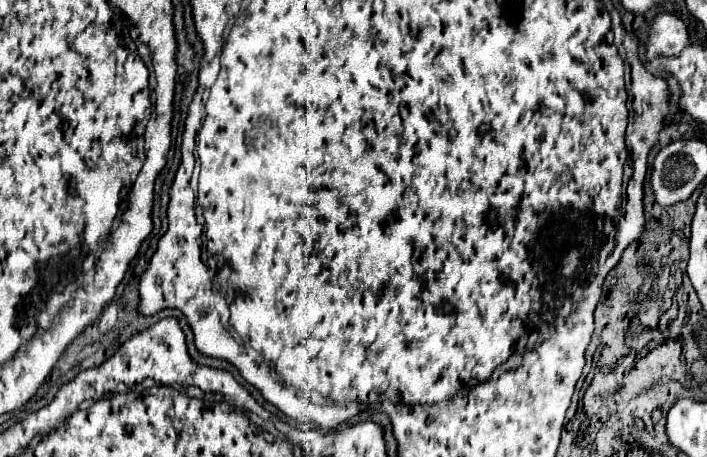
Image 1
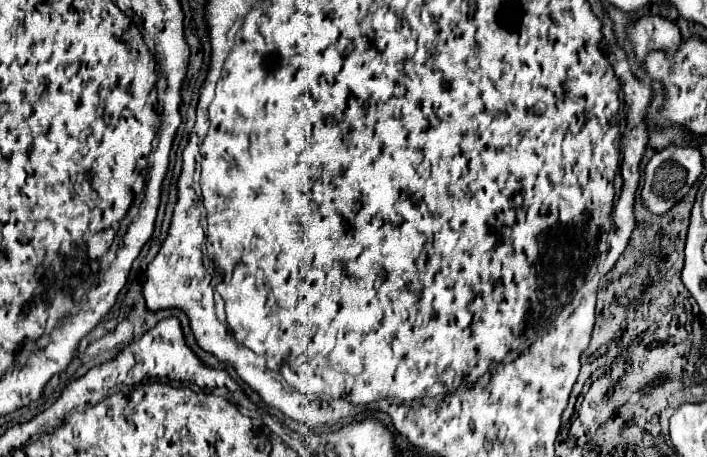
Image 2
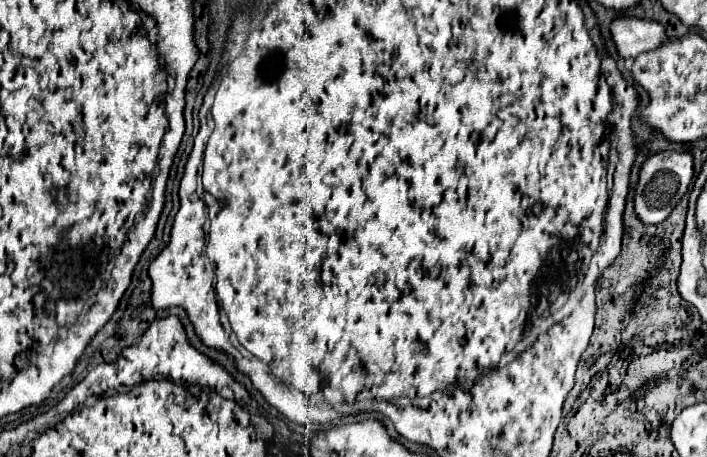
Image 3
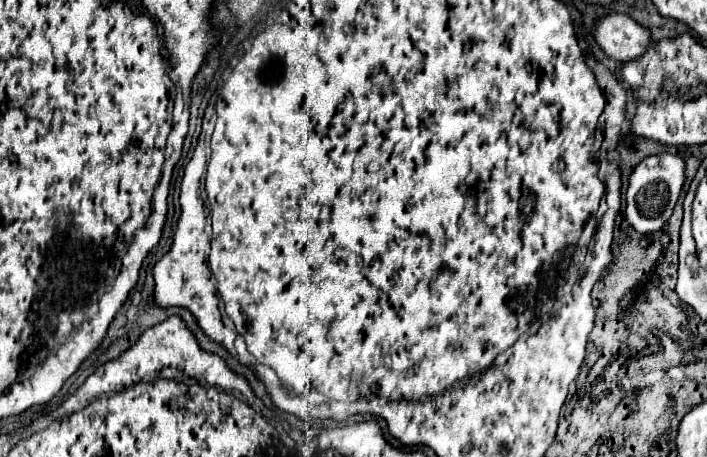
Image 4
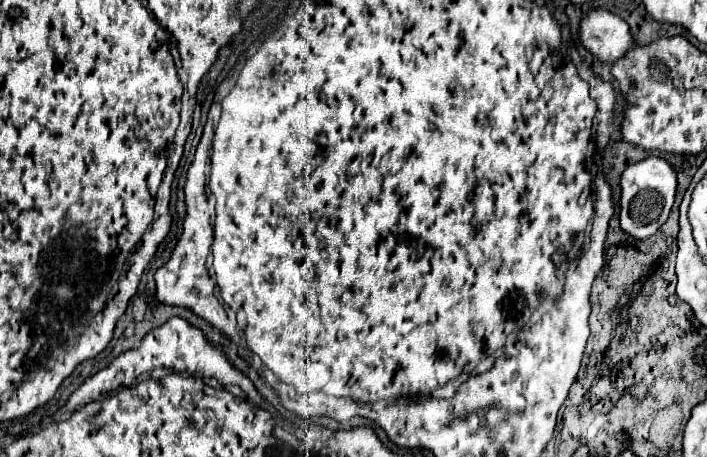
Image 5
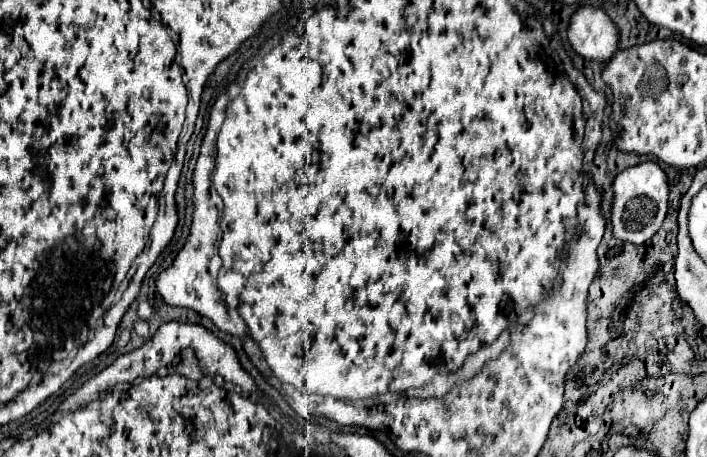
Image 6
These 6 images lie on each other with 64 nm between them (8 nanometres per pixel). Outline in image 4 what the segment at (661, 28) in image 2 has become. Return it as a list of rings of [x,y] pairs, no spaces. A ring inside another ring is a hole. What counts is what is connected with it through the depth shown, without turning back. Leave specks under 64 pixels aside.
[[[608,14],[604,16],[594,30],[594,40],[606,56],[628,62],[642,56],[650,46],[650,28],[638,24],[626,14]]]

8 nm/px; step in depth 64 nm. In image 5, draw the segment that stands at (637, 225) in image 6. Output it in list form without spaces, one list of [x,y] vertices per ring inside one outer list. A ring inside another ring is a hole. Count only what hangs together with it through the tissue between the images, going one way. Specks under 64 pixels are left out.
[[[648,156],[642,162],[628,166],[620,178],[622,198],[620,198],[620,226],[626,234],[634,236],[636,240],[644,240],[652,236],[670,214],[670,208],[676,198],[678,176],[674,166],[660,156]]]

